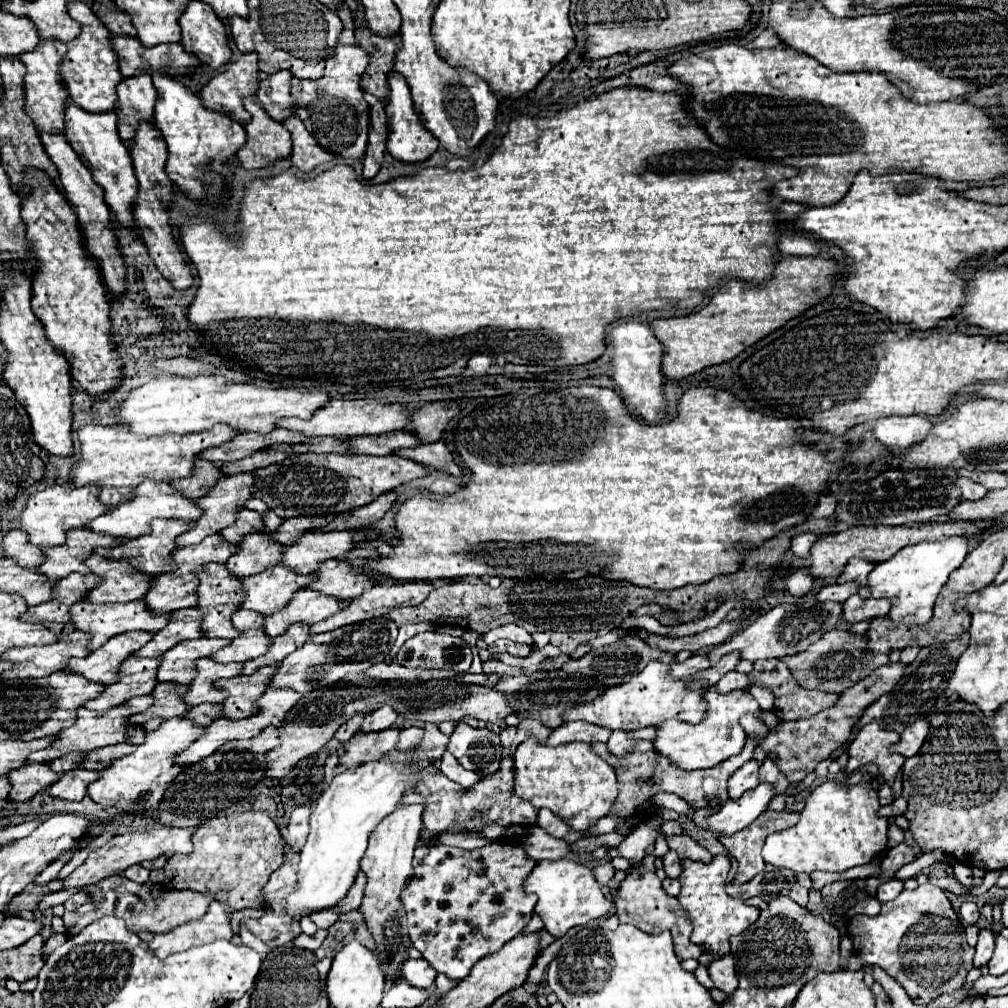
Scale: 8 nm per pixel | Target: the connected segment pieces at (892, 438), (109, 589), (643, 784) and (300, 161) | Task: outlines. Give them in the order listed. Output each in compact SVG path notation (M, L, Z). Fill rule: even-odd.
M891 415L873 421L871 433L889 449L907 449L925 439L929 429L931 421L921 415Z
M111 561L111 571L99 579L97 587L85 593L85 599L93 603L129 603L143 599L149 589L149 575L131 569L124 561Z
M746 714L740 718L740 724L747 733L747 741L743 753L725 759L721 765L713 767L713 769L695 769L695 771L685 771L685 769L673 769L667 757L659 755L653 749L651 741L639 741L633 753L627 753L625 757L621 757L623 769L617 771L617 781L619 781L619 797L617 797L617 815L619 815L619 823L617 823L617 833L629 835L635 825L641 823L641 819L645 819L645 809L649 809L649 797L657 791L669 791L675 793L679 797L683 797L685 801L691 803L691 807L699 809L699 807L711 807L717 809L719 805L723 805L727 801L727 779L741 767L745 765L751 757L753 757L753 749L759 743L761 737L767 735L768 728L763 721L757 716Z
M291 115L283 121L283 125L287 127L287 131L291 133L291 141L293 141L293 151L291 151L291 163L301 169L301 171L311 171L313 167L317 167L319 163L331 161L333 155L327 153L325 149L321 149L317 145L317 141L309 135L309 131L305 129L303 121L297 115Z

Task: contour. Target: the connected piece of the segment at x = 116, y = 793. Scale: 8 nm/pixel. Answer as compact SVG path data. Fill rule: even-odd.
M173 717L169 721L163 721L159 729L145 733L145 743L137 745L133 755L129 753L117 761L111 761L109 767L101 771L101 777L89 783L87 795L99 805L113 805L117 807L117 811L127 811L127 813L143 813L139 801L147 795L151 805L157 807L167 785L181 773L181 765L175 763L177 753L187 749L203 733L205 733L203 727L187 721L185 717Z

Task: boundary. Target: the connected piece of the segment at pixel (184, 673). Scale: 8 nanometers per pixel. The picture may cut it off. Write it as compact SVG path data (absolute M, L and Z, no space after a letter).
M207 637L177 643L173 649L163 653L161 665L157 669L157 679L189 685L195 679L195 659L209 657L227 643L229 643L227 639L207 639Z

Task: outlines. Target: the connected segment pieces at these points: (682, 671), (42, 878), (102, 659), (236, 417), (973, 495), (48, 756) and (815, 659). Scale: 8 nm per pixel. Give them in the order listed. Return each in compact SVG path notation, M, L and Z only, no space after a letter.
M693 655L693 657L689 657L689 659L683 661L683 663L673 663L671 675L673 675L675 679L679 679L679 677L689 677L689 675L695 675L695 673L707 669L707 667L711 667L711 661L709 661L707 655Z
M69 850L62 855L59 856L59 858L51 863L43 872L41 872L35 879L34 883L37 883L38 885L44 885L45 883L48 883L49 881L56 878L59 871L63 868L63 866L72 858L72 856L75 854L74 851Z
M147 631L121 633L109 639L105 645L101 645L101 649L91 651L91 655L83 659L77 659L77 657L69 659L65 673L77 673L89 681L97 681L103 685L115 683L119 663L127 659L131 653L135 653L137 649L141 649L151 637L153 633L147 633Z
M157 373L157 377L151 377L147 383L141 387L135 387L127 393L127 399L115 409L115 421L117 425L127 425L131 433L137 435L165 435L165 433L191 433L191 431L205 431L211 429L215 423L225 423L233 429L239 431L255 431L255 433L269 433L275 427L275 421L281 417L301 417L309 419L311 413L319 407L323 407L329 401L329 397L321 391L311 391L303 393L299 389L275 389L261 382L261 387L257 385L241 385L241 383L223 383L221 377L213 375L199 375L193 379L187 377L177 377L177 375L167 375L167 373Z
M965 477L957 479L957 487L961 489L965 499L981 499L987 493L987 489L983 485L977 485L977 483L973 483L973 481L965 479Z
M145 695L145 697L133 697L133 699L125 701L125 705L117 705L117 707L107 709L107 711L89 711L85 707L83 709L77 709L77 721L69 729L63 729L63 733L57 733L57 737L53 739L53 745L49 745L47 749L41 749L41 751L31 753L27 763L49 763L55 757L61 757L61 755L71 753L71 751L89 753L89 751L99 749L99 747L105 747L105 745L123 743L125 741L125 729L129 725L127 717L145 711L151 703L153 703L153 697L151 695Z
M833 629L827 631L817 643L809 645L803 653L783 657L783 663L789 665L791 673L805 689L819 689L827 693L843 693L845 689L853 687L857 681L865 679L873 669L889 663L887 653L869 653L865 649L867 637L865 635L853 635L847 629Z

